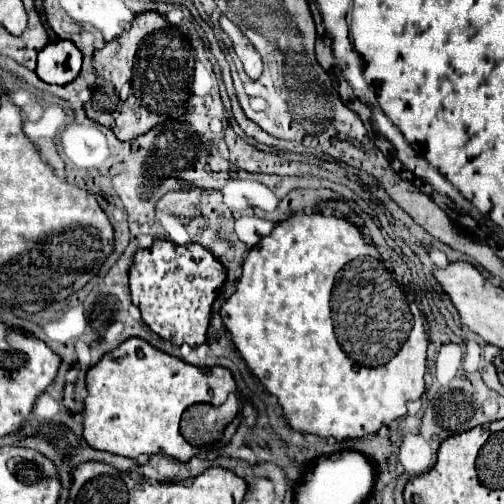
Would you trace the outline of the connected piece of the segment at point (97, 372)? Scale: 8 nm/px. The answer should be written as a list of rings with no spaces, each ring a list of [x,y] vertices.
[[[129,338],[121,342],[113,352],[107,352],[93,368],[87,370],[85,384],[87,384],[87,398],[85,398],[85,408],[83,408],[83,436],[91,448],[127,456],[127,458],[137,458],[141,454],[145,456],[165,454],[181,462],[187,462],[191,456],[199,452],[199,448],[185,444],[185,438],[179,432],[181,412],[185,412],[189,404],[202,402],[222,404],[229,396],[229,392],[237,388],[227,368],[211,366],[205,370],[193,364],[185,364],[183,360],[153,348],[141,338]]]

